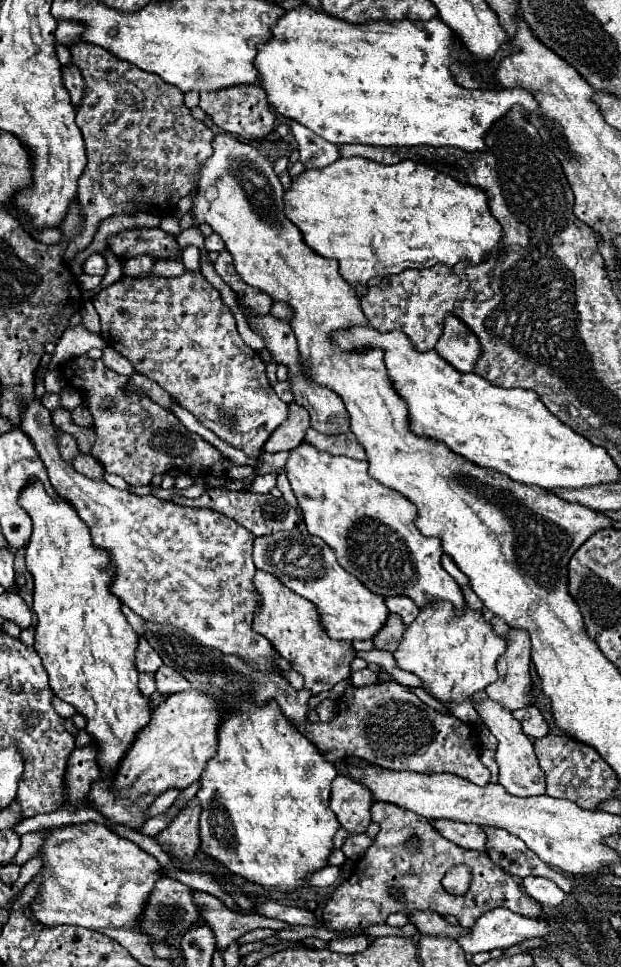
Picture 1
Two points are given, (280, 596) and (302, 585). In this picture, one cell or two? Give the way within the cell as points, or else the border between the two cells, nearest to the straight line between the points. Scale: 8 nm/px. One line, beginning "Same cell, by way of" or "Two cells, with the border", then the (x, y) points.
Two cells, with the border (256, 570), (274, 575), (274, 578), (277, 578), (287, 589), (313, 603), (319, 612), (321, 627), (323, 627), (323, 631), (331, 639), (352, 642)

